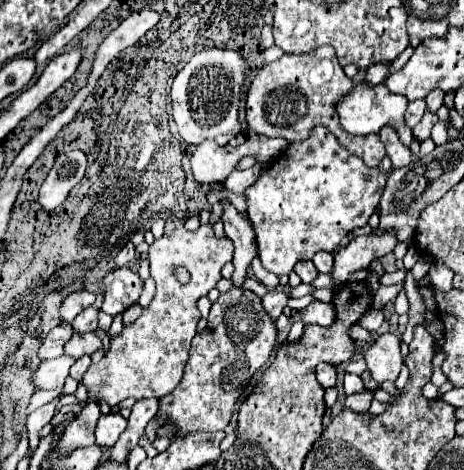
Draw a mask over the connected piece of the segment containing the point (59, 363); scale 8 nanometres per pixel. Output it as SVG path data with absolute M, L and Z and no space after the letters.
M66 354L60 358L52 358L48 362L42 362L40 368L34 374L34 382L40 390L52 390L52 388L62 388L66 378L68 378L68 370L74 364L74 358L68 358Z

